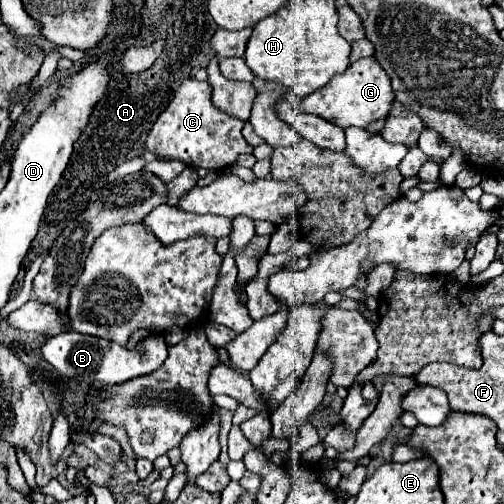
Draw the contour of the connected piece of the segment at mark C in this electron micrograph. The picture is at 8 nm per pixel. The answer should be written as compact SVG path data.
M186 79L174 93L174 99L168 103L168 107L160 113L160 117L148 131L146 149L156 153L162 161L178 159L194 169L204 167L216 171L232 167L240 153L252 153L254 147L250 147L242 135L244 123L216 109L210 97L212 87L206 81Z

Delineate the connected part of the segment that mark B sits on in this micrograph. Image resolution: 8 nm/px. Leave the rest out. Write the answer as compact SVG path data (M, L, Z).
M66 331L56 337L50 337L42 347L42 355L58 373L62 373L70 379L78 379L80 383L118 385L128 379L134 379L134 377L140 377L140 375L160 369L168 351L166 351L166 341L162 335L144 337L142 341L138 341L138 351L136 351L136 349L120 347L120 345L100 339L100 337L82 335L76 331Z

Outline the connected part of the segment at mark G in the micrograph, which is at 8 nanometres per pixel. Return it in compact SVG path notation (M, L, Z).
M366 57L350 63L348 69L332 77L328 85L304 97L298 103L298 111L318 115L342 129L346 127L366 129L370 123L386 119L388 113L392 111L392 105L394 105L394 93L392 93L390 77L384 73L382 65L374 57Z

